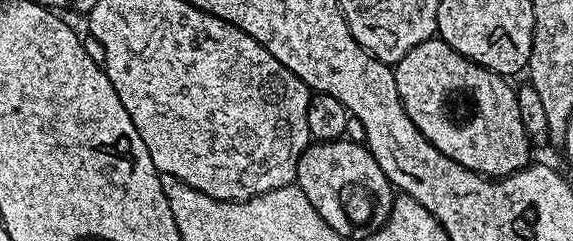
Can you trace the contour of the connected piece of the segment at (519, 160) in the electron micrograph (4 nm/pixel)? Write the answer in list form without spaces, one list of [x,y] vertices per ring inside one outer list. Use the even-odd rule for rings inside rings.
[[[440,38],[426,40],[416,46],[411,52],[404,54],[404,58],[399,64],[393,65],[393,69],[394,81],[408,118],[416,122],[420,134],[424,134],[424,138],[428,138],[428,142],[432,142],[432,146],[436,146],[440,154],[452,158],[452,162],[460,162],[460,166],[468,170],[491,178],[511,176],[531,163],[532,145],[526,137],[524,124],[520,122],[515,89],[509,88],[506,85],[509,83],[497,72],[489,72],[479,64],[473,64]]]

